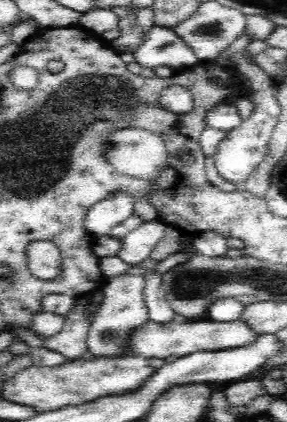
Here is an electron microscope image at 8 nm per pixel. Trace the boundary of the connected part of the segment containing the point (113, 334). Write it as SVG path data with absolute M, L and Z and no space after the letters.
M124 273L104 280L96 302L94 321L87 337L87 349L96 357L122 356L118 347L121 347L129 331L149 319L149 312L143 296L144 286L142 275Z

